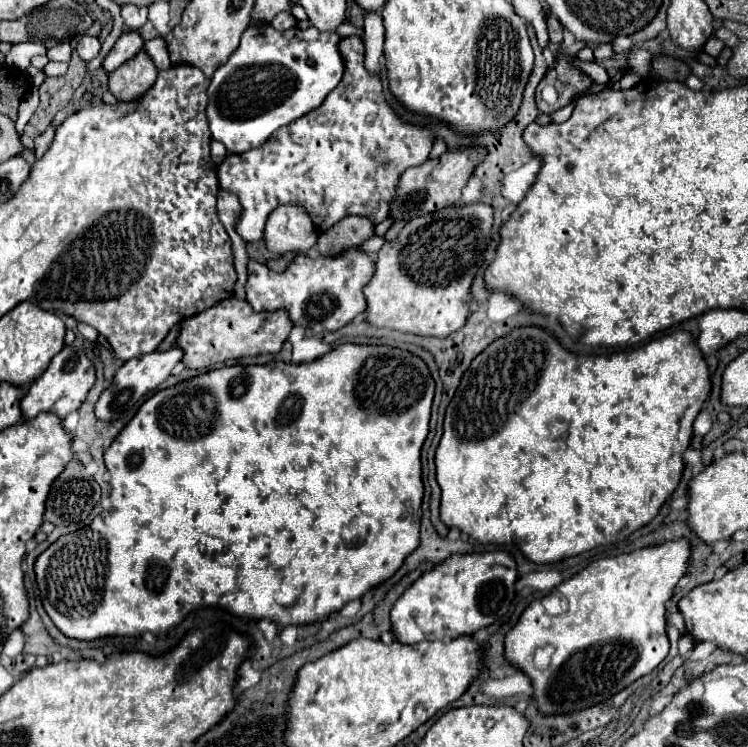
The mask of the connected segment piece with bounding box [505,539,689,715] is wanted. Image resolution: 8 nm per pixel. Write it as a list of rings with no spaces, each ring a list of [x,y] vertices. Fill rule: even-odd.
[[[685,539],[645,547],[619,557],[599,559],[557,587],[557,591],[569,601],[565,613],[547,615],[541,601],[533,601],[521,613],[517,625],[505,635],[505,659],[531,679],[531,699],[541,715],[573,713],[605,703],[635,679],[649,675],[667,657],[669,639],[665,633],[665,603],[671,599],[677,581],[687,573],[687,561],[689,543]],[[543,645],[553,645],[555,653],[547,669],[537,669],[533,665],[533,653]]]

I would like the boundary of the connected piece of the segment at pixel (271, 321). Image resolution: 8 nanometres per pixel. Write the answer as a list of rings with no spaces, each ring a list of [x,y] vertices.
[[[231,295],[229,299],[219,301],[211,309],[205,309],[181,321],[181,329],[173,345],[183,351],[181,361],[187,369],[209,369],[215,363],[223,363],[229,359],[279,353],[291,327],[293,323],[283,309],[275,313],[255,313],[245,299],[237,299],[235,295]]]

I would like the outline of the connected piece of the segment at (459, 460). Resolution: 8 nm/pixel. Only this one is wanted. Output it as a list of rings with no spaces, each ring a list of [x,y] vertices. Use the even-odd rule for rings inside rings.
[[[521,327],[501,337],[489,345],[481,355],[477,355],[471,367],[465,371],[461,385],[457,387],[455,397],[451,399],[445,411],[443,437],[435,451],[435,467],[437,467],[437,483],[441,487],[441,521],[451,529],[459,529],[469,535],[477,543],[491,545],[509,545],[515,543],[519,551],[533,563],[555,563],[583,551],[589,551],[599,545],[611,545],[633,531],[649,523],[667,497],[677,489],[681,473],[683,473],[683,451],[689,447],[693,435],[693,421],[699,415],[705,399],[709,397],[711,381],[707,363],[693,341],[693,337],[685,331],[675,331],[671,335],[663,335],[652,339],[641,347],[625,349],[617,355],[601,355],[601,357],[579,357],[573,355],[553,339],[551,333],[539,327]]]

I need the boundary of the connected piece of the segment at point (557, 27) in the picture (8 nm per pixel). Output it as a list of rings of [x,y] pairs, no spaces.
[[[549,15],[547,25],[549,25],[549,41],[551,43],[563,43],[563,27],[561,27],[561,23]]]

